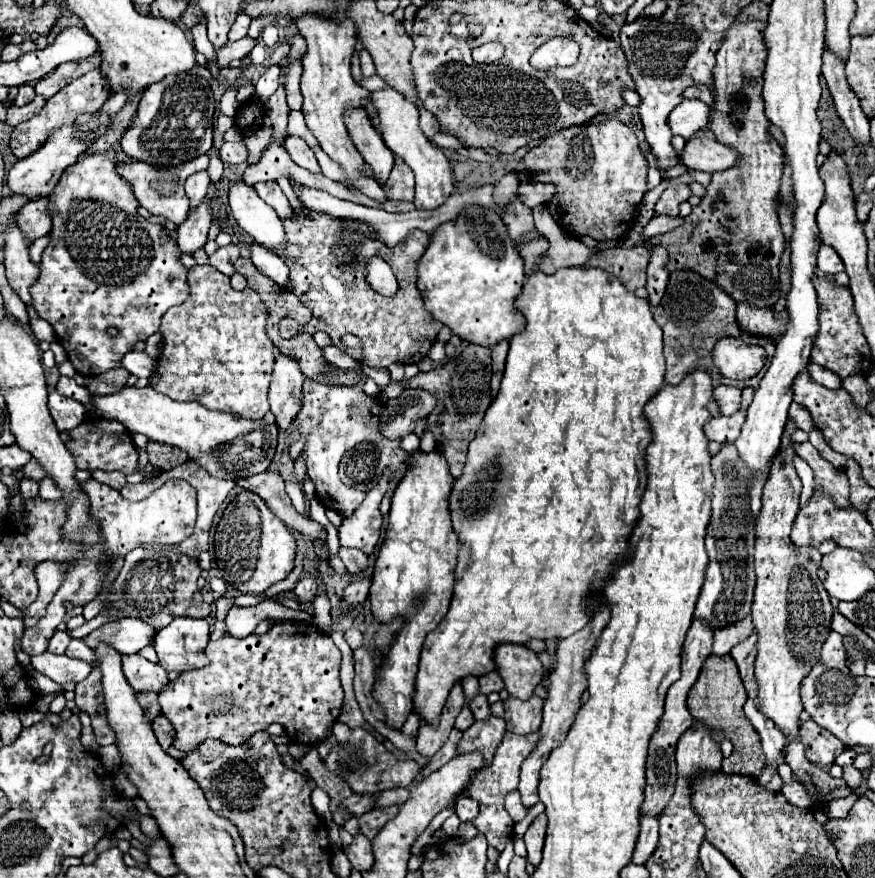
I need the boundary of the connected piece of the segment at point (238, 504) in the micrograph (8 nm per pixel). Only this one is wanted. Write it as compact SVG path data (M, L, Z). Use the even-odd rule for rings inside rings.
M242 490L224 510L214 536L216 564L222 578L242 594L262 594L272 584L284 580L294 568L296 538L288 526L272 514L266 502L250 492ZM260 520L260 536L258 536Z

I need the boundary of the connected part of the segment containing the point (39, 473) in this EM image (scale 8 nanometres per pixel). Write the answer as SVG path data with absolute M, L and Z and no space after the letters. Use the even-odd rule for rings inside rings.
M30 460L26 466L24 466L24 478L30 478L30 480L36 480L40 482L44 478L44 470L40 468L40 464L36 464L34 460Z

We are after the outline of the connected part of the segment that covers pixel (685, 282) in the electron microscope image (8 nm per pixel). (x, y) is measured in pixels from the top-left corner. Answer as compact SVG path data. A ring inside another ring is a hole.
M672 272L670 282L664 294L664 300L654 308L654 318L664 330L664 358L666 358L666 380L670 384L678 384L686 372L696 366L708 368L710 376L714 378L714 386L732 384L730 378L724 378L718 368L712 364L712 350L720 338L742 338L746 344L758 344L766 350L768 360L774 352L774 342L764 340L758 336L748 336L740 332L736 324L736 302L730 296L724 296L716 284L696 276L696 272Z

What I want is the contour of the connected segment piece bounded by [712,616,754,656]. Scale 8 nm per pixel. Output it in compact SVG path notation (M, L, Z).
M746 616L740 620L740 624L734 624L732 628L722 628L714 632L714 644L712 644L712 656L724 656L728 654L736 644L740 644L744 638L748 638L754 632L752 618Z

